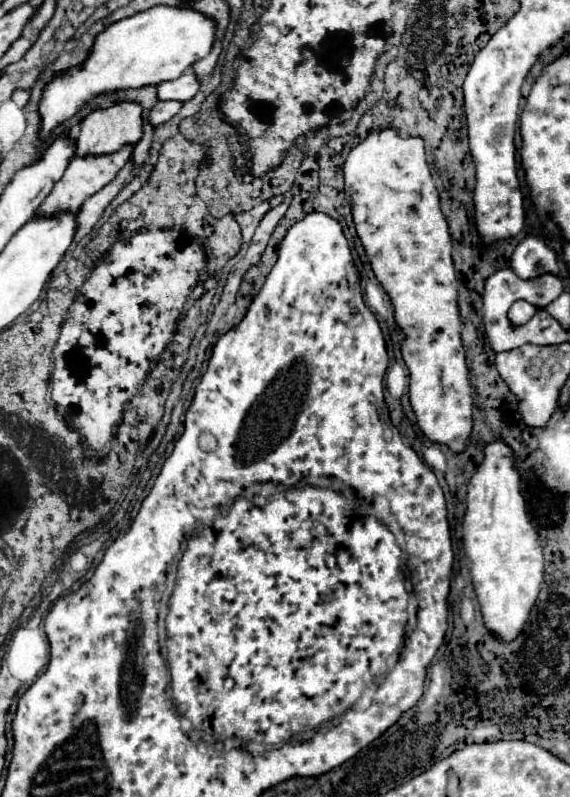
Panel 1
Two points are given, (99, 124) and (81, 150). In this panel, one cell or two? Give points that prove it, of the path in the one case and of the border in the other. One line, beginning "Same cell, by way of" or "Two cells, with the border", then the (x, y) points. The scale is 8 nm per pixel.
Same cell, by way of (90, 140)

